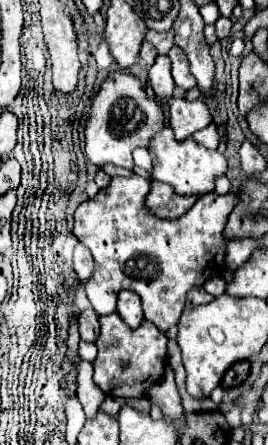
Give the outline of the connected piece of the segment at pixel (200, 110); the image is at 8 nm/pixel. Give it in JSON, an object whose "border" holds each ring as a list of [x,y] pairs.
{"border":[[[175,97],[169,107],[169,127],[175,133],[177,141],[185,141],[195,131],[207,127],[211,123],[209,107],[199,101],[187,101],[183,97]]]}

